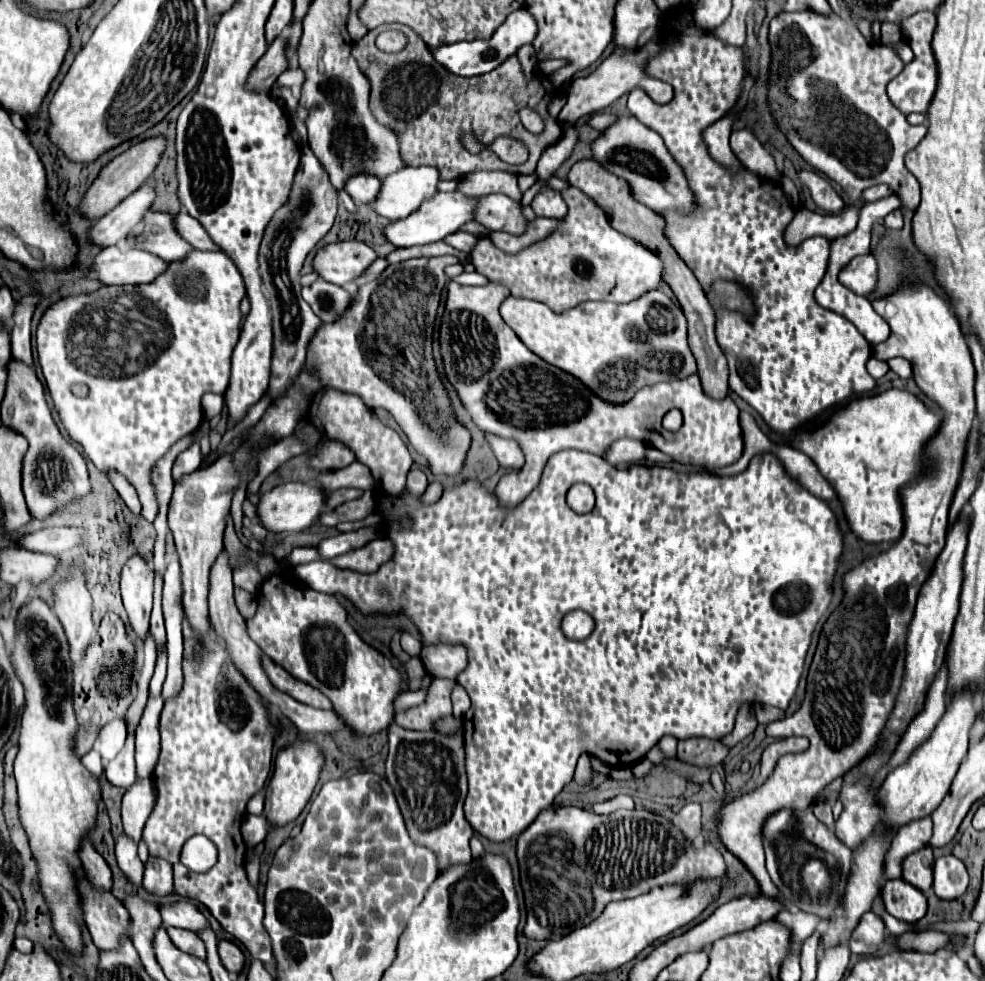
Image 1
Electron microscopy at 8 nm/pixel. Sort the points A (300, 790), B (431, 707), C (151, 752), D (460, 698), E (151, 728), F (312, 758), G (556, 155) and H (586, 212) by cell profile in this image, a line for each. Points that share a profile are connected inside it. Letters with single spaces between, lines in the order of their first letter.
A F
B
C E
D
G
H

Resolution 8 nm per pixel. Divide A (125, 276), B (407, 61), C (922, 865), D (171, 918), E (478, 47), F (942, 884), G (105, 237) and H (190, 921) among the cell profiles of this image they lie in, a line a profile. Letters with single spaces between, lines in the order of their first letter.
A
B
C
D H
E
F
G

